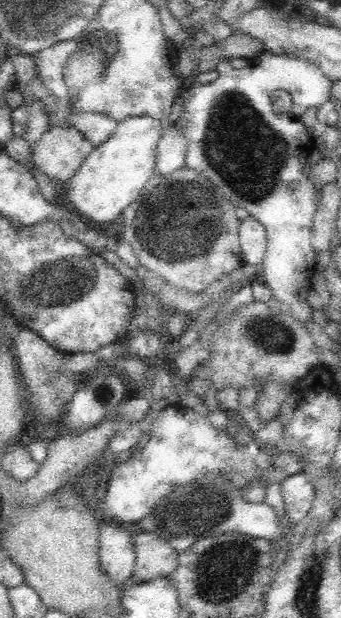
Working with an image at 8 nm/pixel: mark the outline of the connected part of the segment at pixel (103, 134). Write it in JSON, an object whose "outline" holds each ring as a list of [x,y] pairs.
{"outline":[[[68,109],[69,124],[77,128],[94,147],[106,142],[116,130],[118,121],[102,113],[82,112]]]}

